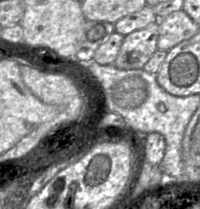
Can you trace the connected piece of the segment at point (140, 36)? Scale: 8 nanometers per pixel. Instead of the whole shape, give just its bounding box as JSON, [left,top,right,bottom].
[113,23,158,70]

